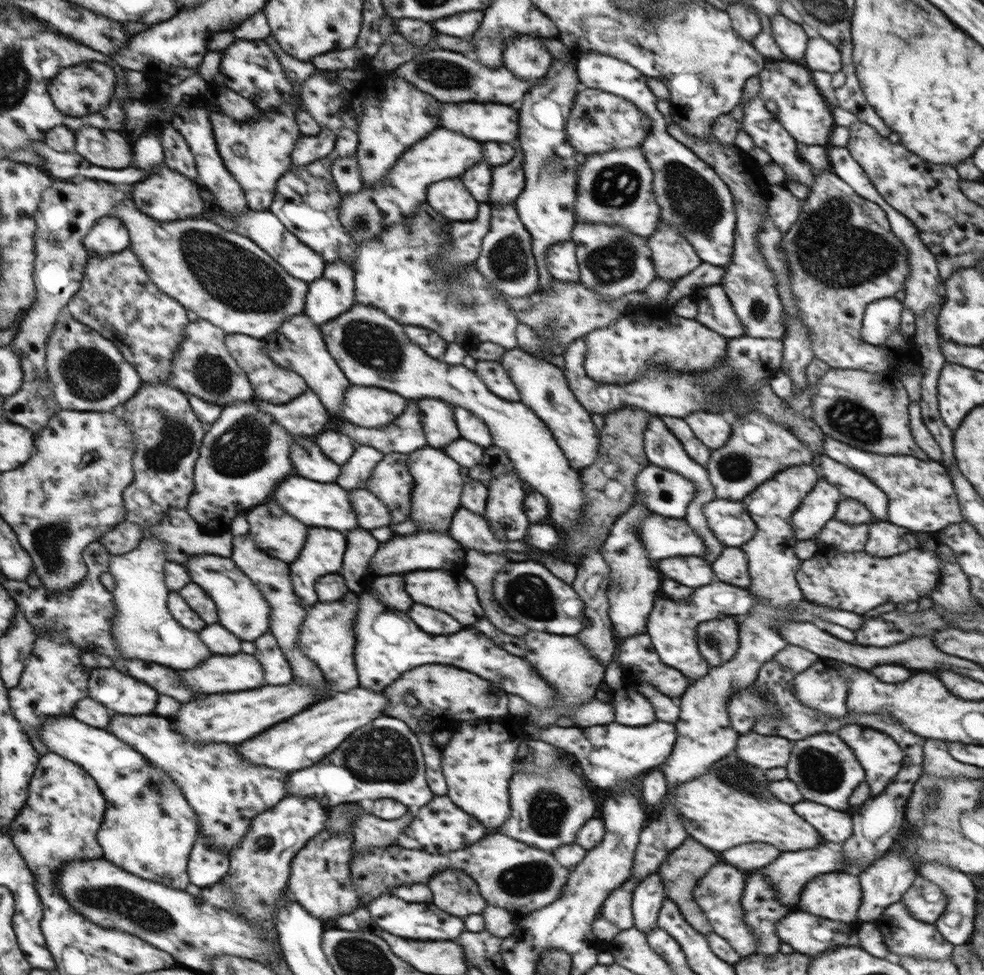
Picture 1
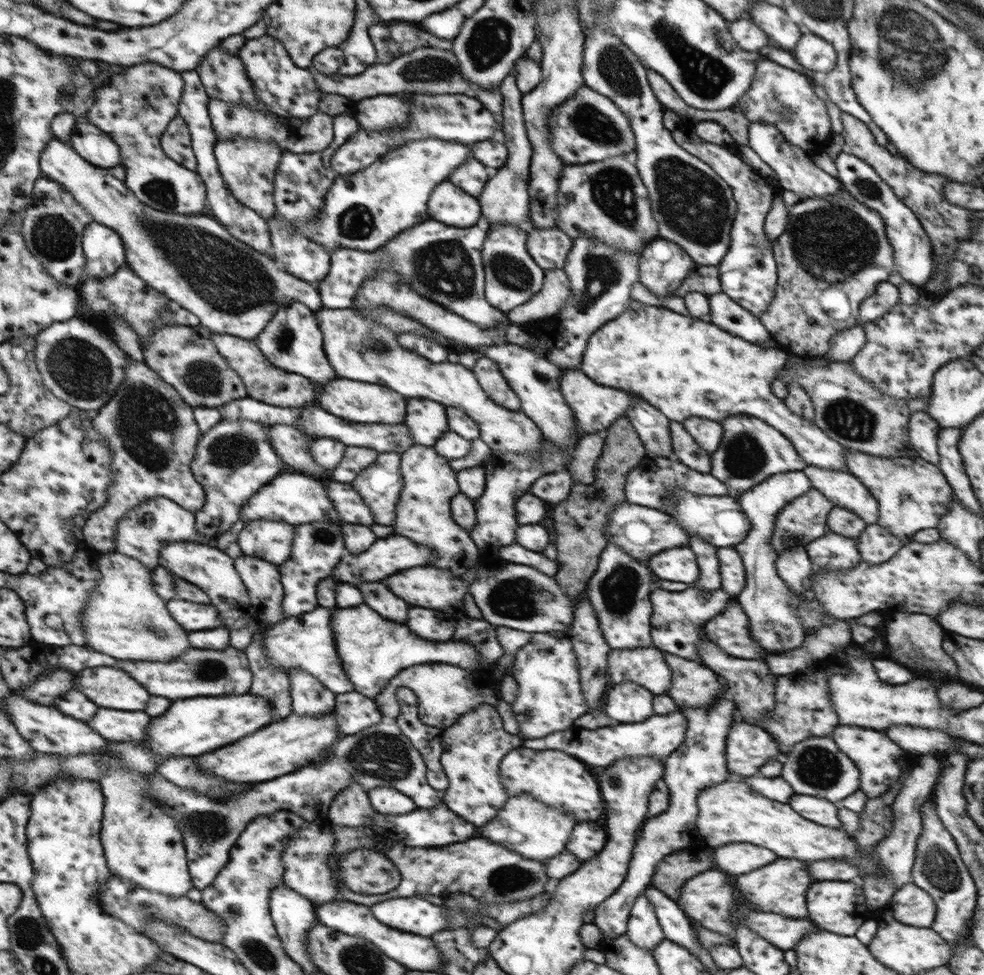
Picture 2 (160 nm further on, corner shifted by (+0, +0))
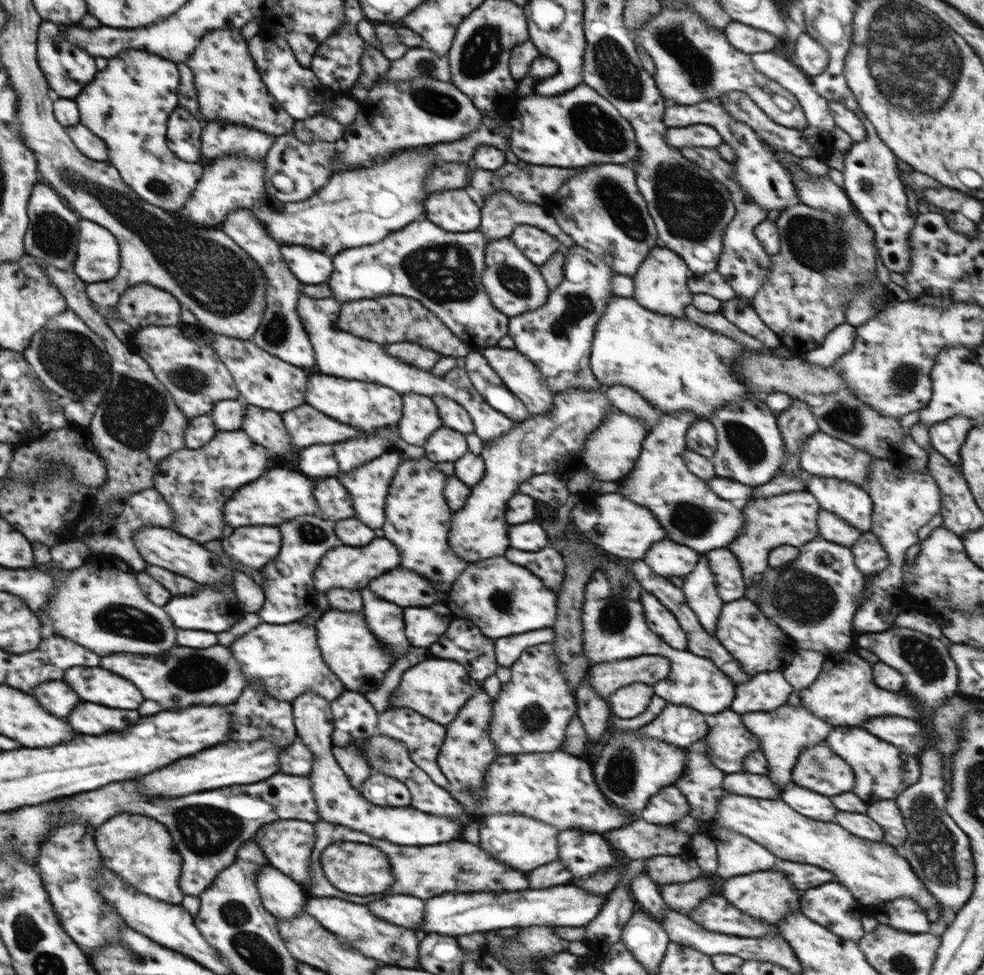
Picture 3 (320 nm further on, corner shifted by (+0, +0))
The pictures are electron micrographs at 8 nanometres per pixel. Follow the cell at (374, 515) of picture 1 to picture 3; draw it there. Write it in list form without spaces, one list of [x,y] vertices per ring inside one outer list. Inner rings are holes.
[[[325,477],[313,488],[318,508],[324,520],[344,520],[355,517],[350,493],[337,477]]]

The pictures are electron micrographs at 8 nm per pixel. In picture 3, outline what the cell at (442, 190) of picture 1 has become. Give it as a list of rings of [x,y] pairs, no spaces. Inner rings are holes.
[[[465,190],[431,192],[425,212],[426,219],[446,232],[472,232],[481,225],[481,209]]]

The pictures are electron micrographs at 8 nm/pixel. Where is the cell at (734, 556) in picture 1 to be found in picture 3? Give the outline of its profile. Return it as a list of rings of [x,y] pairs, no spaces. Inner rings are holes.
[[[728,547],[712,550],[707,553],[710,560],[710,571],[714,572],[718,596],[724,603],[742,599],[747,588],[744,583],[740,561]]]

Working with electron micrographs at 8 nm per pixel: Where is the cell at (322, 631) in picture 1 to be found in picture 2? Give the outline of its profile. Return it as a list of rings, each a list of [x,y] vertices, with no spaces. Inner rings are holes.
[[[318,606],[312,612],[288,618],[280,624],[268,627],[266,634],[261,638],[261,647],[273,668],[279,668],[286,673],[289,670],[303,670],[320,680],[334,696],[354,692],[354,685],[348,680],[336,652],[334,633],[331,629],[332,612],[336,610],[338,608],[324,610],[322,606]]]

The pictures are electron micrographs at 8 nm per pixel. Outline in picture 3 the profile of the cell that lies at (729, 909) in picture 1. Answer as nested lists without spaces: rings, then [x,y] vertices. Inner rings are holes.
[[[701,876],[690,882],[666,883],[660,886],[660,894],[669,908],[686,915],[712,895],[712,887],[708,876]]]

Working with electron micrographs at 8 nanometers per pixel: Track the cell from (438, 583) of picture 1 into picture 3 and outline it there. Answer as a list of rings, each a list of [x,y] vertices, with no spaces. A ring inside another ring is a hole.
[[[394,568],[378,578],[374,578],[368,588],[380,598],[394,602],[402,608],[406,606],[430,606],[436,602],[436,592],[424,578],[410,570]]]

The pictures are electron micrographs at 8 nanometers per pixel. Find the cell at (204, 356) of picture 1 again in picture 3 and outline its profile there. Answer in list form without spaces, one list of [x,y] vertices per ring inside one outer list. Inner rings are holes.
[[[182,325],[142,327],[136,330],[126,345],[150,364],[156,378],[167,387],[179,409],[189,420],[210,414],[219,401],[240,398],[231,371],[227,369],[214,348],[204,341],[188,337]]]

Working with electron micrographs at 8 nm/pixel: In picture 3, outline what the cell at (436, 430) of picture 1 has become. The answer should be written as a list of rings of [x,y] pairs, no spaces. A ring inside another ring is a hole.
[[[404,394],[404,414],[398,422],[398,434],[408,444],[424,446],[426,439],[440,427],[443,422],[434,401],[422,394]]]

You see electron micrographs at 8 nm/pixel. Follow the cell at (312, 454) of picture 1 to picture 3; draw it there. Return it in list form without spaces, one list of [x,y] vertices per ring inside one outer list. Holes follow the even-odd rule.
[[[246,405],[246,408],[241,429],[256,444],[274,450],[277,456],[288,456],[292,452],[291,440],[281,413],[252,405]]]

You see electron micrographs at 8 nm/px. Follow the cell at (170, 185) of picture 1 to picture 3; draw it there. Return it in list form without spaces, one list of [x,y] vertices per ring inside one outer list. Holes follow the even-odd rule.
[[[123,50],[117,57],[108,59],[104,71],[96,74],[95,81],[84,88],[74,100],[78,104],[82,124],[98,135],[108,146],[108,161],[118,169],[123,181],[145,202],[161,210],[177,213],[190,201],[204,173],[200,162],[188,162],[176,156],[166,144],[167,125],[171,114],[179,107],[179,86],[182,76],[178,64],[170,59],[145,50]]]

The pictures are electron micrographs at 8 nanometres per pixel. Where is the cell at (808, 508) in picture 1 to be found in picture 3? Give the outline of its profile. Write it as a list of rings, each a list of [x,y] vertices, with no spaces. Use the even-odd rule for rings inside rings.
[[[807,490],[779,494],[770,498],[757,498],[746,502],[744,508],[741,509],[744,517],[743,529],[728,544],[729,550],[740,561],[746,588],[752,585],[752,580],[770,568],[768,558],[774,548],[784,546],[784,544],[799,548],[812,539],[819,538],[817,518],[820,509],[816,497]]]

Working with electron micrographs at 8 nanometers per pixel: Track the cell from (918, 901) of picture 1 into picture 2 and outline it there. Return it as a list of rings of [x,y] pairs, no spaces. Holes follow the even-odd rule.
[[[913,882],[892,895],[888,909],[898,922],[918,928],[931,928],[937,911],[933,898]]]

